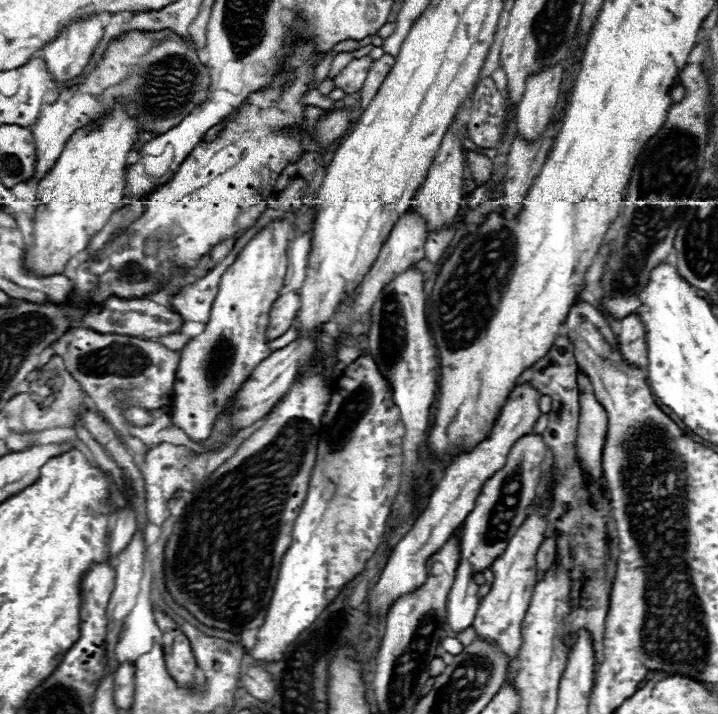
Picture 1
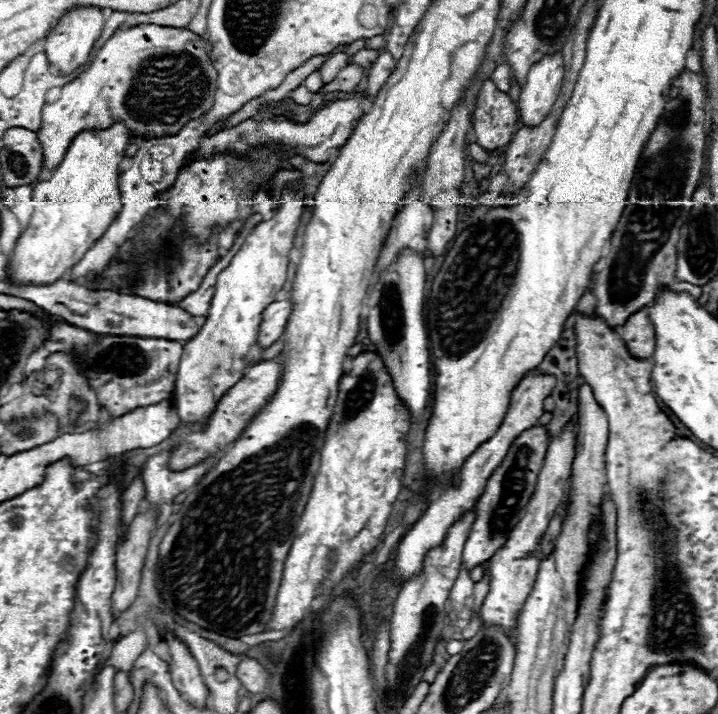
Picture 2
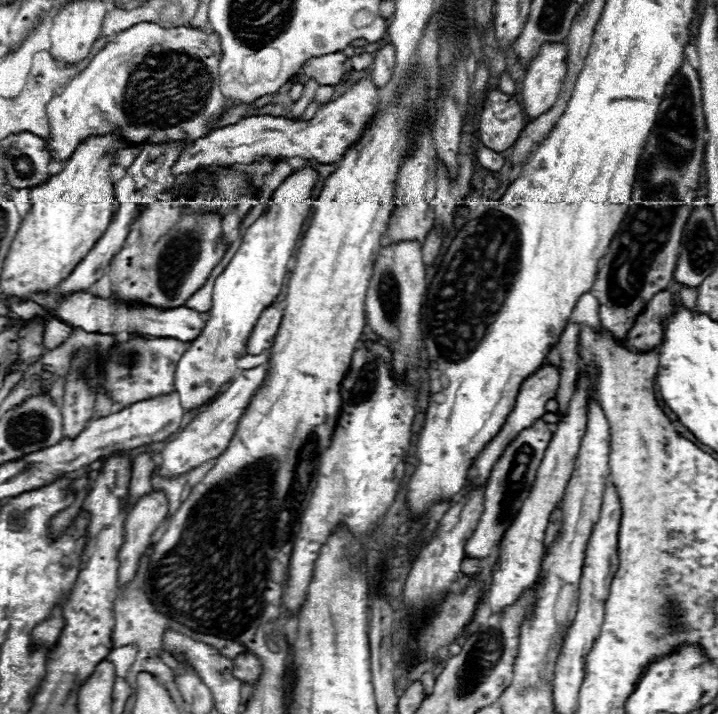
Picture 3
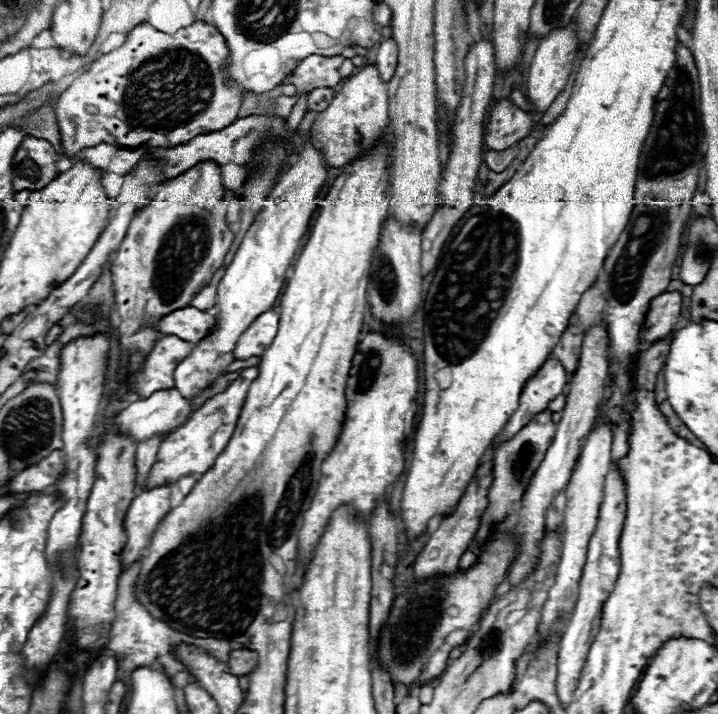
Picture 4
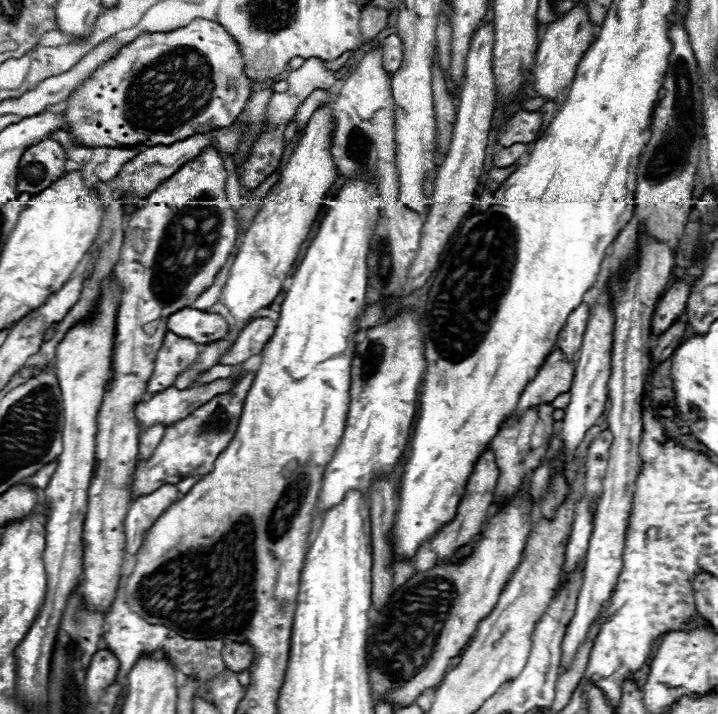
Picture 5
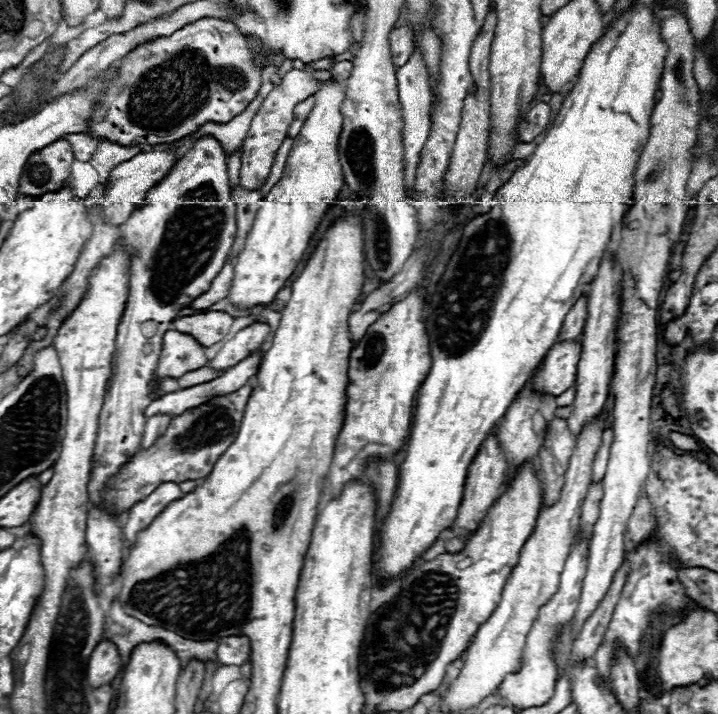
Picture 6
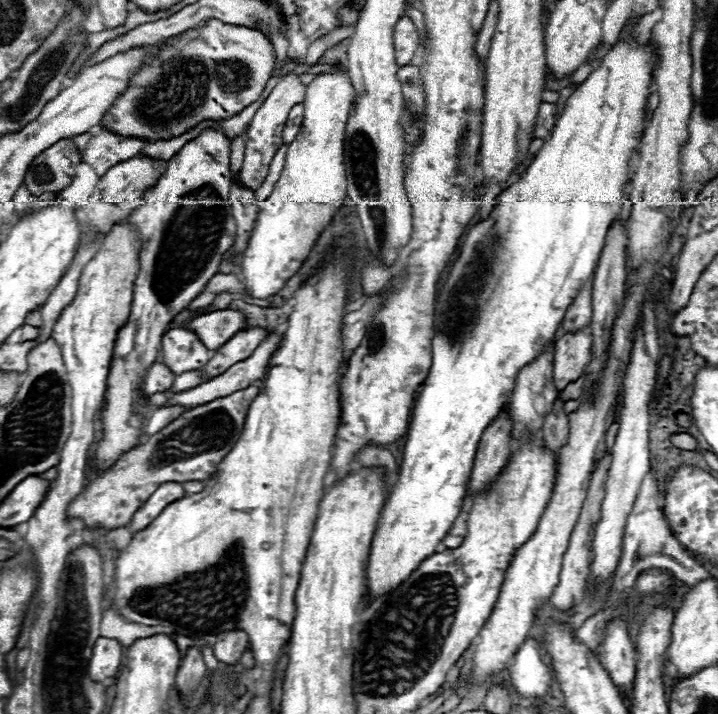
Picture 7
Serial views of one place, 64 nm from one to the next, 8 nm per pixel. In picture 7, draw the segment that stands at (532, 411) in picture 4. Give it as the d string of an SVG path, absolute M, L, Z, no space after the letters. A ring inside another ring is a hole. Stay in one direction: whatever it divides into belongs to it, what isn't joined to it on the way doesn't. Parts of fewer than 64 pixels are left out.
M586 326L584 330L564 334L556 342L554 354L554 384L558 390L564 390L570 382L578 380L592 360L592 330Z

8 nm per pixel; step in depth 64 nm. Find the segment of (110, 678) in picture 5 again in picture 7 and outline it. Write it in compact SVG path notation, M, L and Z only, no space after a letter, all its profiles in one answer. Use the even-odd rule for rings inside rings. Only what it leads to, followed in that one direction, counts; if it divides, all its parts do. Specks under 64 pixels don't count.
M98 638L92 648L92 658L88 662L88 676L94 682L104 682L114 676L122 662L122 646L114 638Z

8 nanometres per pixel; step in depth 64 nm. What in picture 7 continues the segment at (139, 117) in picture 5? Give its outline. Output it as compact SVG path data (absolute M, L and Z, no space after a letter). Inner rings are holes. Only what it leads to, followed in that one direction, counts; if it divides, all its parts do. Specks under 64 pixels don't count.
M208 20L198 28L168 40L154 66L142 68L114 106L102 128L122 136L168 140L194 128L202 120L226 120L256 102L274 72L274 46L258 30Z

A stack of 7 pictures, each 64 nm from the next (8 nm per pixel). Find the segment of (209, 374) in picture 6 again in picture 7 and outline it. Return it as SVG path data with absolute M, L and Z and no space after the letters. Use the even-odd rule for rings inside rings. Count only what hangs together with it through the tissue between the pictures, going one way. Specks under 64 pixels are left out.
M192 370L184 372L183 374L176 376L172 388L168 391L170 393L177 393L180 391L193 388L207 380L208 378L204 376L201 370Z

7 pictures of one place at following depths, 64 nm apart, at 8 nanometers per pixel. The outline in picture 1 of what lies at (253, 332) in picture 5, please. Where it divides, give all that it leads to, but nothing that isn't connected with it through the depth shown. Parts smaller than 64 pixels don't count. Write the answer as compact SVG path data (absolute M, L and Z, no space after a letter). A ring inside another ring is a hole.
M288 292L282 294L274 304L272 310L268 314L270 322L268 322L268 330L266 330L266 338L268 342L276 340L278 336L282 336L294 322L294 316L300 308L300 296L296 292Z

